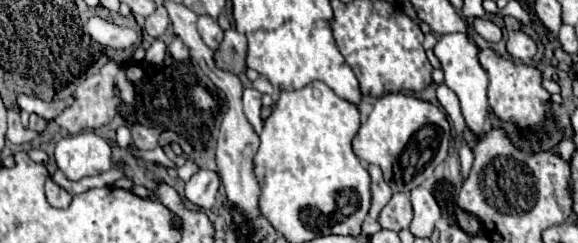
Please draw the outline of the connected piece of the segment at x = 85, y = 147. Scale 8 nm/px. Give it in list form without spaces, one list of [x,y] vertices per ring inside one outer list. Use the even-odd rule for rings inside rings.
[[[82,132],[58,142],[56,162],[68,180],[80,180],[110,170],[112,150],[110,144],[94,132]]]

